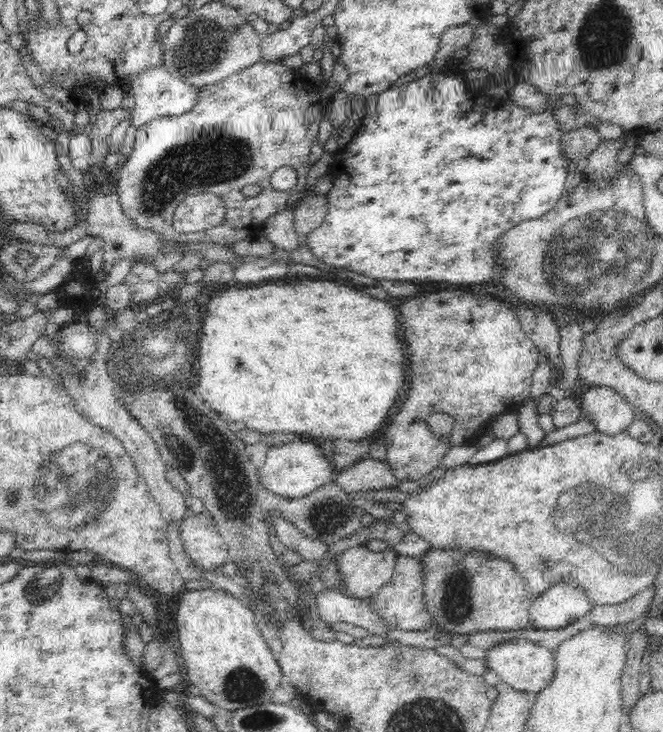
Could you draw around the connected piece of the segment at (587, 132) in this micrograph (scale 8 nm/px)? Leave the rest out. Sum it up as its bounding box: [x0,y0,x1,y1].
[562,127,600,162]

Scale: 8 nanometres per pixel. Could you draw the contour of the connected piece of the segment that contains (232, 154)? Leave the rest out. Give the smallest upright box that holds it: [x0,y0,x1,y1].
[115,62,324,245]

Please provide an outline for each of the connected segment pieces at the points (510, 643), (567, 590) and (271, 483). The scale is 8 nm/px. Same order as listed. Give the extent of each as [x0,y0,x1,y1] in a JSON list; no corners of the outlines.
[[484,637,556,694],[529,584,593,630],[257,441,336,498]]

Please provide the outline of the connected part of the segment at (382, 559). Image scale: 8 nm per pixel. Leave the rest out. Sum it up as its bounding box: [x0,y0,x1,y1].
[338,544,399,602]

